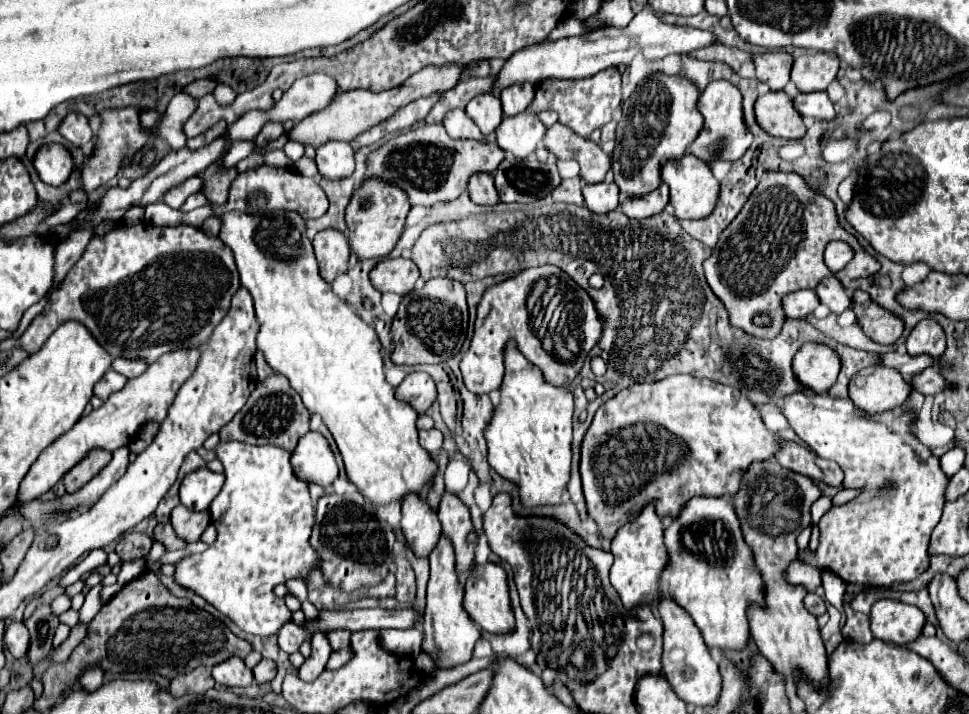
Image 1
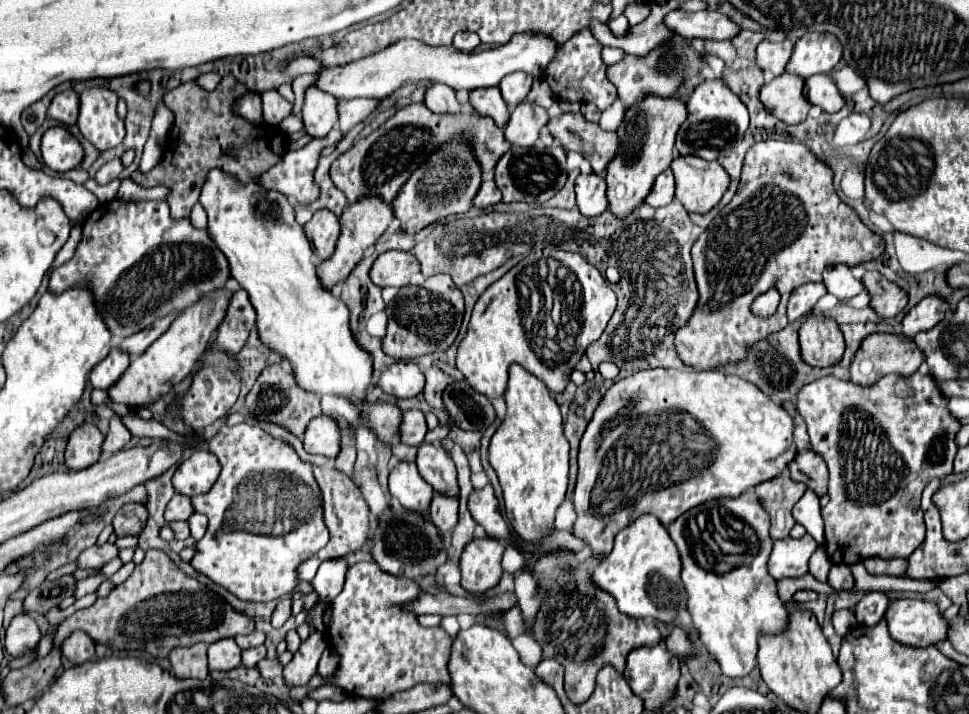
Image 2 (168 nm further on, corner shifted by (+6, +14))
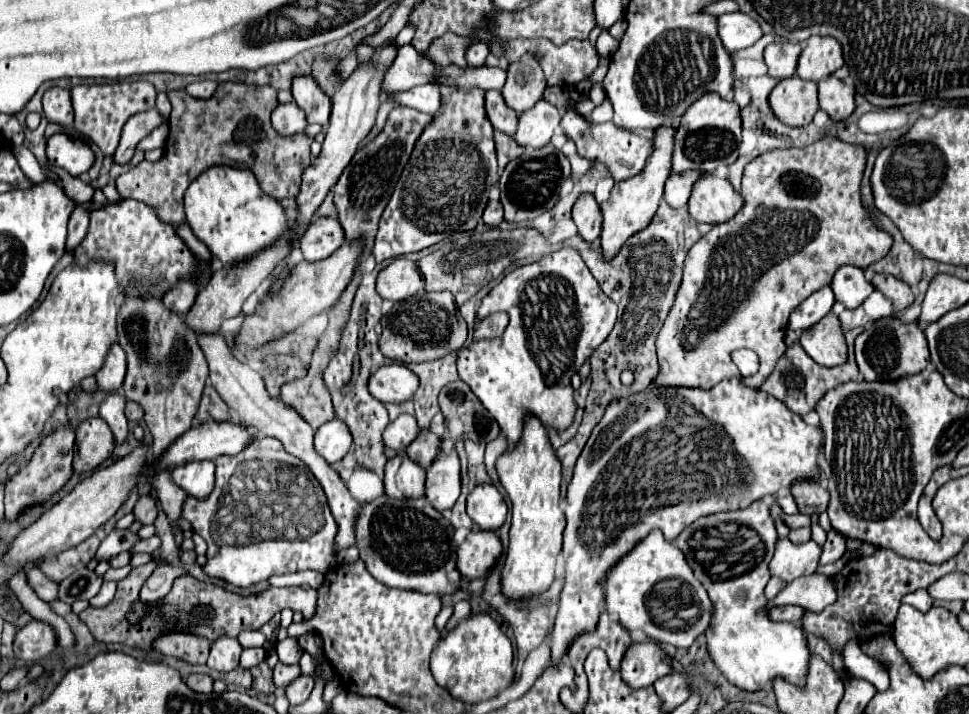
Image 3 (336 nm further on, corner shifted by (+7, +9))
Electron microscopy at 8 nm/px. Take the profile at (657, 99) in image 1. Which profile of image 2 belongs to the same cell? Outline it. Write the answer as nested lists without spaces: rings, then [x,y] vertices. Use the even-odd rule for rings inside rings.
[[[646,98],[646,102],[638,102],[638,106],[632,106],[626,112],[624,124],[616,130],[620,138],[620,150],[614,162],[610,162],[606,174],[608,210],[616,218],[626,218],[640,208],[650,194],[656,176],[670,168],[674,160],[676,132],[684,120],[686,106],[678,98]]]

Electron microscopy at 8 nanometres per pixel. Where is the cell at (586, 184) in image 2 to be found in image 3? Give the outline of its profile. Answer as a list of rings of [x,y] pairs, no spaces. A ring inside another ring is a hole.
[[[581,193],[573,205],[573,221],[585,241],[595,241],[601,233],[601,207],[591,193]]]

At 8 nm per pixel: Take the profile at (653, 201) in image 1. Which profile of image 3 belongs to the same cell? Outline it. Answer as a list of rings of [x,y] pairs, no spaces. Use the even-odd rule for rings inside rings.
[[[685,171],[681,175],[669,175],[669,179],[665,181],[665,193],[663,193],[663,201],[669,203],[669,207],[679,209],[687,205],[689,193],[693,183],[697,181],[699,171]]]

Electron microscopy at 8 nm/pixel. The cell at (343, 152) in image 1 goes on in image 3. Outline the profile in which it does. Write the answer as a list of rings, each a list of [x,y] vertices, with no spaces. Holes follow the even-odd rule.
[[[295,77],[293,79],[293,99],[305,111],[307,123],[319,123],[321,127],[329,125],[329,95],[321,91],[313,77]]]

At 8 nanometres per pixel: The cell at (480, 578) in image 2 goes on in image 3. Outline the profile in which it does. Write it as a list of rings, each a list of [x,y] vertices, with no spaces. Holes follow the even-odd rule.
[[[495,531],[469,533],[465,543],[459,547],[457,569],[465,581],[487,579],[501,553],[503,545]]]

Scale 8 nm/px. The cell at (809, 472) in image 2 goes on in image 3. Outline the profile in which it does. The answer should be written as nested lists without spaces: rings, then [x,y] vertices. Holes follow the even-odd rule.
[[[805,479],[805,483],[793,483],[791,493],[799,505],[799,511],[805,515],[821,513],[827,509],[829,491],[819,485],[815,479]]]

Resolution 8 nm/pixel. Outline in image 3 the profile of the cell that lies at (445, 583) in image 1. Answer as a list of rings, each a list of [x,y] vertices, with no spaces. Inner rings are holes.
[[[457,453],[449,457],[439,455],[437,461],[427,469],[425,497],[437,511],[453,509],[459,497],[459,459]]]

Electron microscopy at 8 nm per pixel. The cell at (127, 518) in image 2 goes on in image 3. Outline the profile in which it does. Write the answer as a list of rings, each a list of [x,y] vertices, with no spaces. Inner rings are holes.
[[[145,495],[145,497],[139,497],[139,501],[135,503],[133,507],[133,515],[135,515],[135,521],[141,523],[141,525],[151,525],[157,517],[157,505],[155,505],[155,499],[151,495]]]

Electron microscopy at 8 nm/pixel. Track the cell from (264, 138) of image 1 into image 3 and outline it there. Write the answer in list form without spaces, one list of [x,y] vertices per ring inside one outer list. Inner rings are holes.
[[[285,103],[285,105],[277,105],[273,115],[271,115],[273,127],[277,129],[279,135],[295,135],[301,133],[307,127],[305,121],[305,113],[295,105],[295,103]]]

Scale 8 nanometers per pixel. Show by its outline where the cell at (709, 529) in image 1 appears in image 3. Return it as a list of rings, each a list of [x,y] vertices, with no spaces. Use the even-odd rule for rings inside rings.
[[[767,499],[753,501],[739,511],[701,517],[675,539],[713,603],[713,619],[709,631],[705,631],[707,653],[723,677],[745,691],[769,691],[777,675],[793,685],[805,683],[809,649],[801,629],[795,623],[769,619],[765,585],[771,577],[767,565],[773,557],[775,541],[777,531],[769,517]]]

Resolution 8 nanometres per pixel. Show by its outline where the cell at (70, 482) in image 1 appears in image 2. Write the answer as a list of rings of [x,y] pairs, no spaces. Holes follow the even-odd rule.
[[[96,420],[82,422],[68,440],[66,446],[66,466],[70,470],[84,470],[98,462],[102,452],[104,434],[98,428]]]

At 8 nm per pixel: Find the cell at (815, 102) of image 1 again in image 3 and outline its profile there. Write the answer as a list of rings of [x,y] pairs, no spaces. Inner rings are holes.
[[[825,77],[817,85],[819,85],[819,107],[833,121],[843,121],[853,113],[855,87],[845,85],[843,81],[839,81],[835,77]]]

